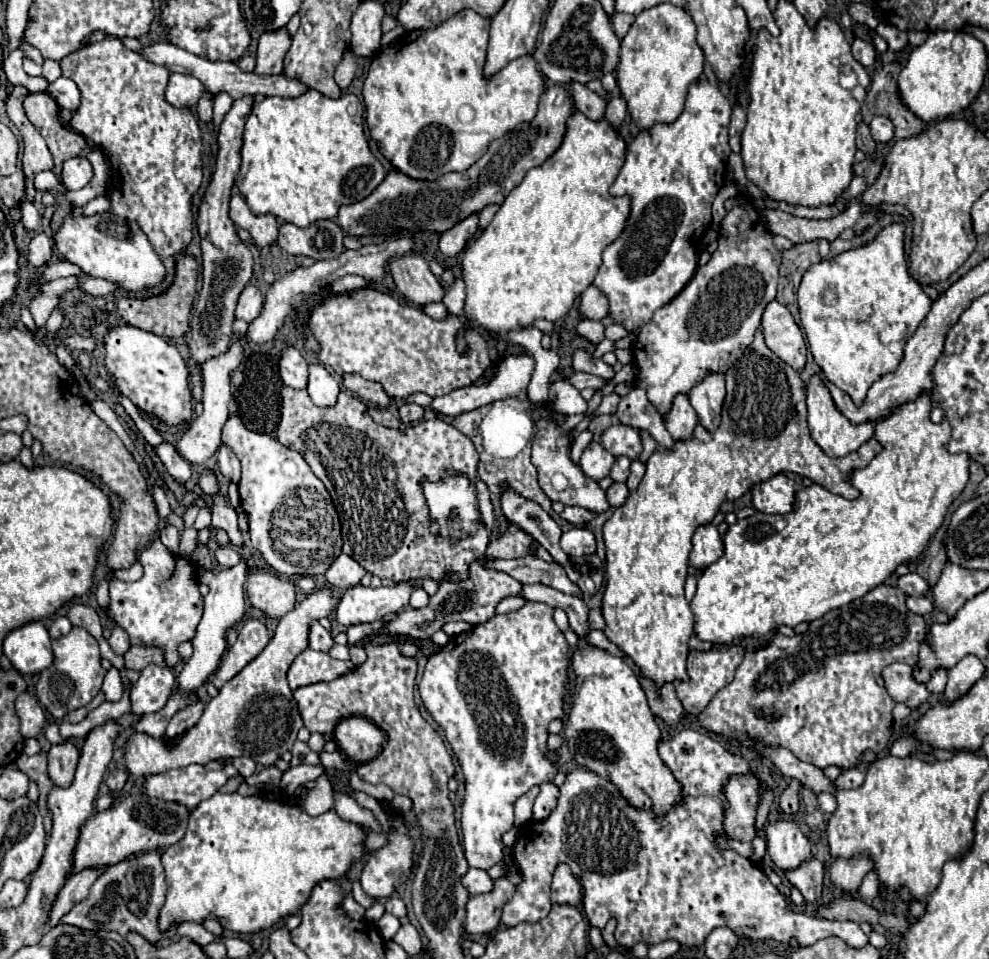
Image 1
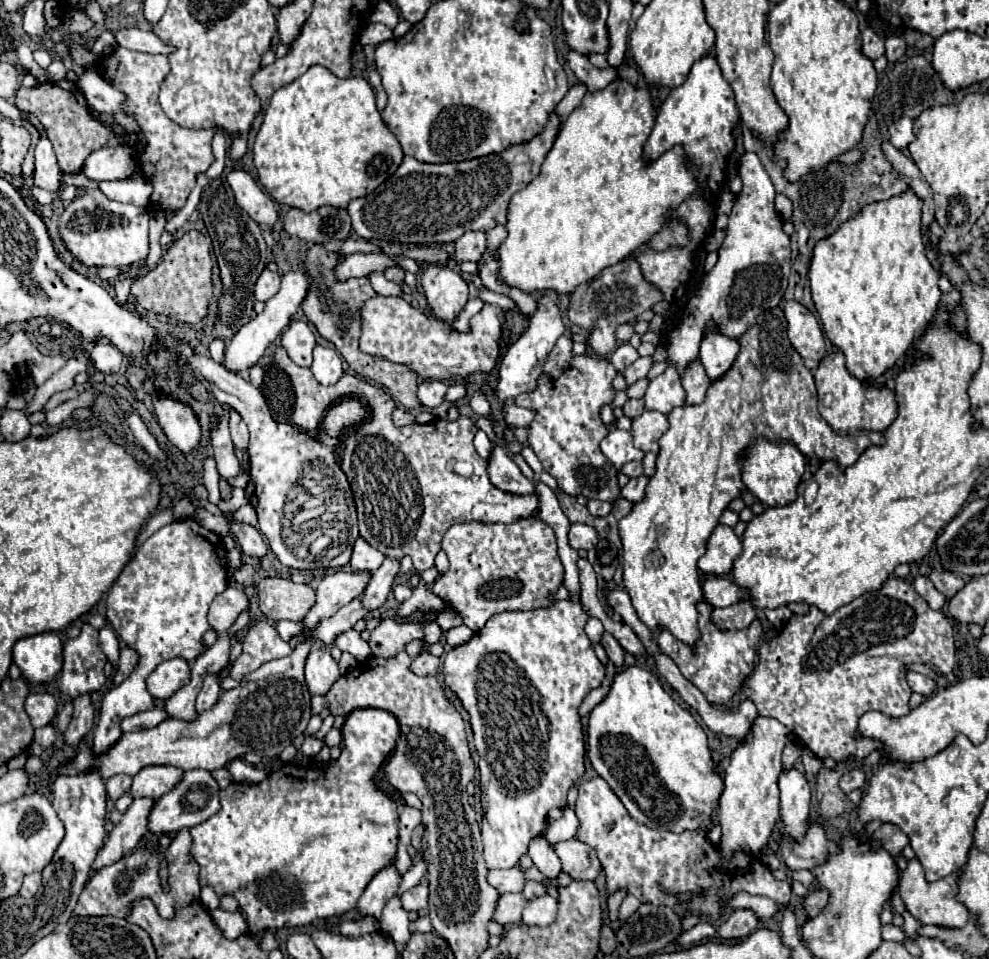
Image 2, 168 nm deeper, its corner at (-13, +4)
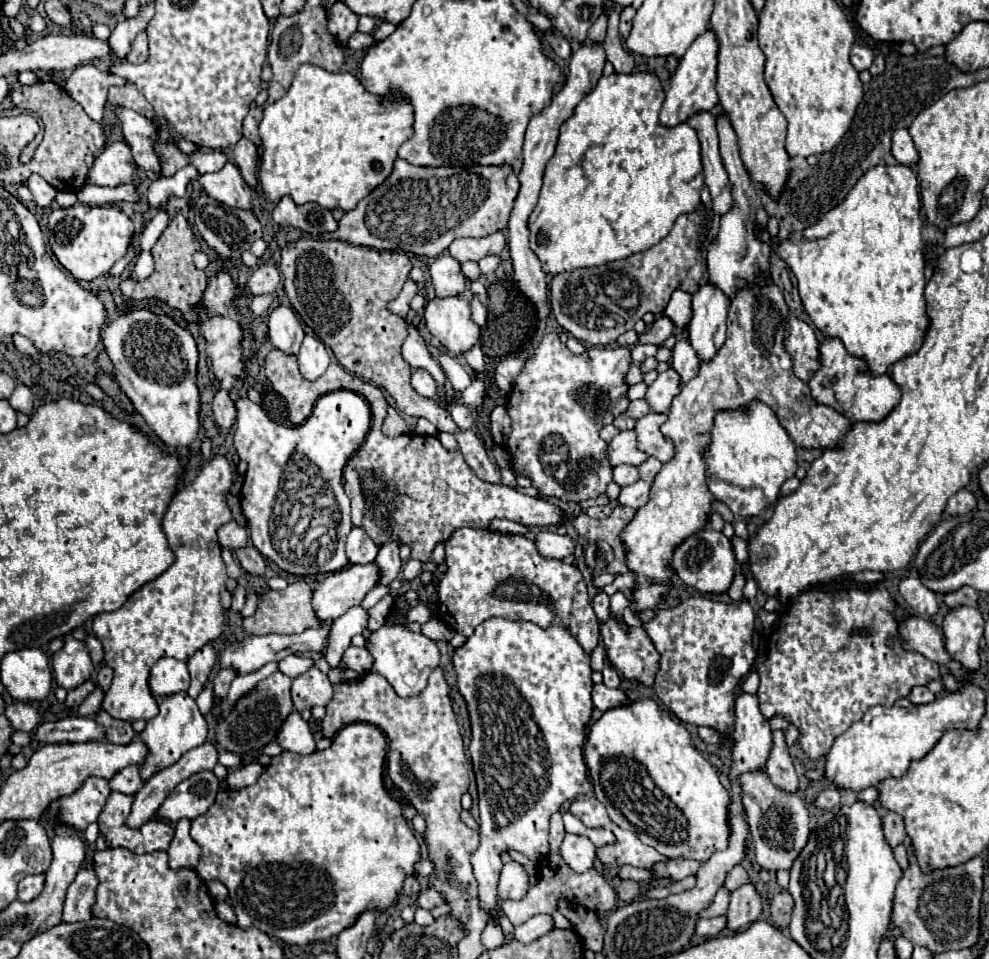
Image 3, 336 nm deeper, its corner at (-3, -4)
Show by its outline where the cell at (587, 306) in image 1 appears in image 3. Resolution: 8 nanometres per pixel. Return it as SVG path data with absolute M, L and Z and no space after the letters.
M699 206L695 212L679 216L671 232L649 250L605 266L579 268L553 276L551 308L559 326L585 346L605 348L613 344L619 334L631 330L643 314L663 312L665 304L669 304L669 296L677 288L693 294L705 272L703 254L697 250L697 232L703 218L705 210Z

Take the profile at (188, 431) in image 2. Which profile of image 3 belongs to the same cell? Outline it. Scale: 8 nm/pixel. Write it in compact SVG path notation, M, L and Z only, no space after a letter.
M135 310L109 322L103 336L115 364L115 378L149 428L171 448L187 448L199 432L199 390L195 386L197 346L185 328L169 316Z

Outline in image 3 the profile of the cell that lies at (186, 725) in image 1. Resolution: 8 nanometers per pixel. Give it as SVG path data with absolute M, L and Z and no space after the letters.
M207 644L207 646L203 646L203 648L187 662L189 674L191 674L191 688L187 690L187 694L189 694L193 700L201 694L205 682L209 680L209 674L213 672L213 666L215 666L215 658L217 658L217 654L215 654L213 646Z

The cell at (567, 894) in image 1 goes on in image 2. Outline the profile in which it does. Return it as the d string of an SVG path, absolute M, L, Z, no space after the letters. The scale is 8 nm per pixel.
M577 838L557 842L555 854L563 864L563 872L567 872L573 880L595 880L601 872L595 848Z

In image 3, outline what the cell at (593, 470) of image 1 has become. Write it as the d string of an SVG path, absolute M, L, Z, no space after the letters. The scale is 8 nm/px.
M633 430L627 432L619 432L607 448L609 454L609 462L611 466L619 466L619 464L631 464L631 466L639 466L641 462L647 460L647 454L637 450L637 436Z

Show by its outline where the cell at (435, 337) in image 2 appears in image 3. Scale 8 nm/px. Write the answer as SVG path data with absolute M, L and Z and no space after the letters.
M477 298L471 300L471 316L473 316L473 322L477 326L485 326L485 322L487 322L487 308Z

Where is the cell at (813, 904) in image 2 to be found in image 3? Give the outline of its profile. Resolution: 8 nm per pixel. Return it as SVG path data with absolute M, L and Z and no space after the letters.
M783 890L771 900L771 918L777 926L787 928L791 914L793 914L793 896L789 896L789 892Z

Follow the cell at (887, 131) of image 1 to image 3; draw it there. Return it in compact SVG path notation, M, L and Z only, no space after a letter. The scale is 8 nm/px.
M905 128L893 132L893 140L891 140L891 154L899 164L915 164L917 162L917 150L913 146L913 140L909 136L909 132Z

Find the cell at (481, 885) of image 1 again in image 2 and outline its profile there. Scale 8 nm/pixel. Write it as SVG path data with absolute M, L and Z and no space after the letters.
M513 866L513 868L507 868L507 870L491 870L487 880L501 894L521 892L523 886L525 886L525 876L523 876L523 870L519 866Z

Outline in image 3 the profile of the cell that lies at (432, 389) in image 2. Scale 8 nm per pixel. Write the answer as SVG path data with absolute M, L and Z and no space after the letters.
M415 370L411 376L411 384L413 390L423 396L423 398L437 398L437 390L435 390L435 380L431 378L429 372L425 370Z

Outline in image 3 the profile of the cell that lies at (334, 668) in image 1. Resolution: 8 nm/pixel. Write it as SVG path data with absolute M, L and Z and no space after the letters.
M311 666L307 672L303 672L293 680L291 696L293 696L295 710L303 714L305 708L311 708L317 704L325 706L333 696L333 688L321 670L317 666Z

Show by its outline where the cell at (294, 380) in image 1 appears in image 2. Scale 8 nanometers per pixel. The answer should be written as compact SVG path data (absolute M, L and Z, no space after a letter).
M293 318L281 334L281 344L295 364L311 366L311 352L315 346L315 334L307 322Z

